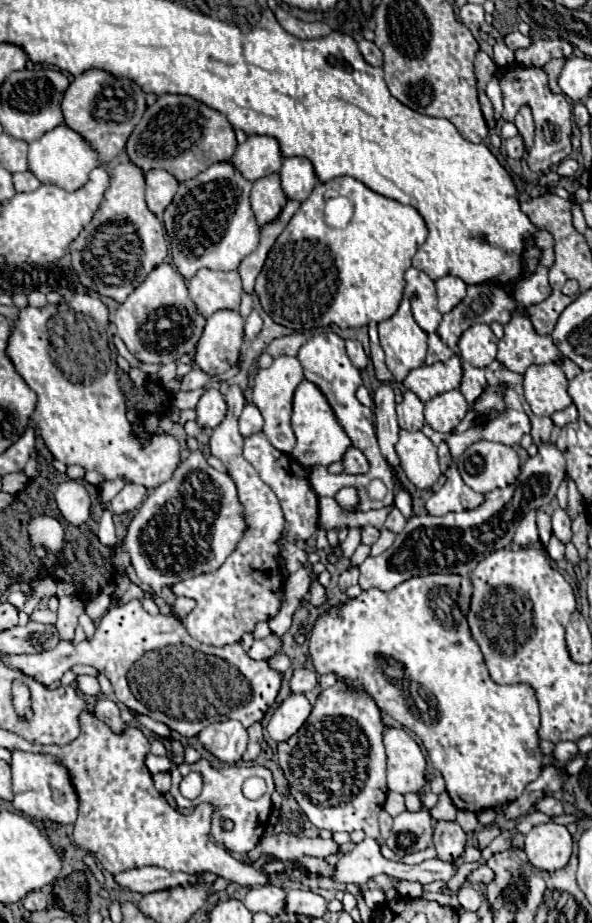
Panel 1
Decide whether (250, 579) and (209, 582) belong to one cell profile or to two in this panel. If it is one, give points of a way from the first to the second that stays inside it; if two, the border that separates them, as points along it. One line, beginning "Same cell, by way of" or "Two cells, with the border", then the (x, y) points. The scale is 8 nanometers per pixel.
Same cell, by way of (234, 582), (218, 576)

